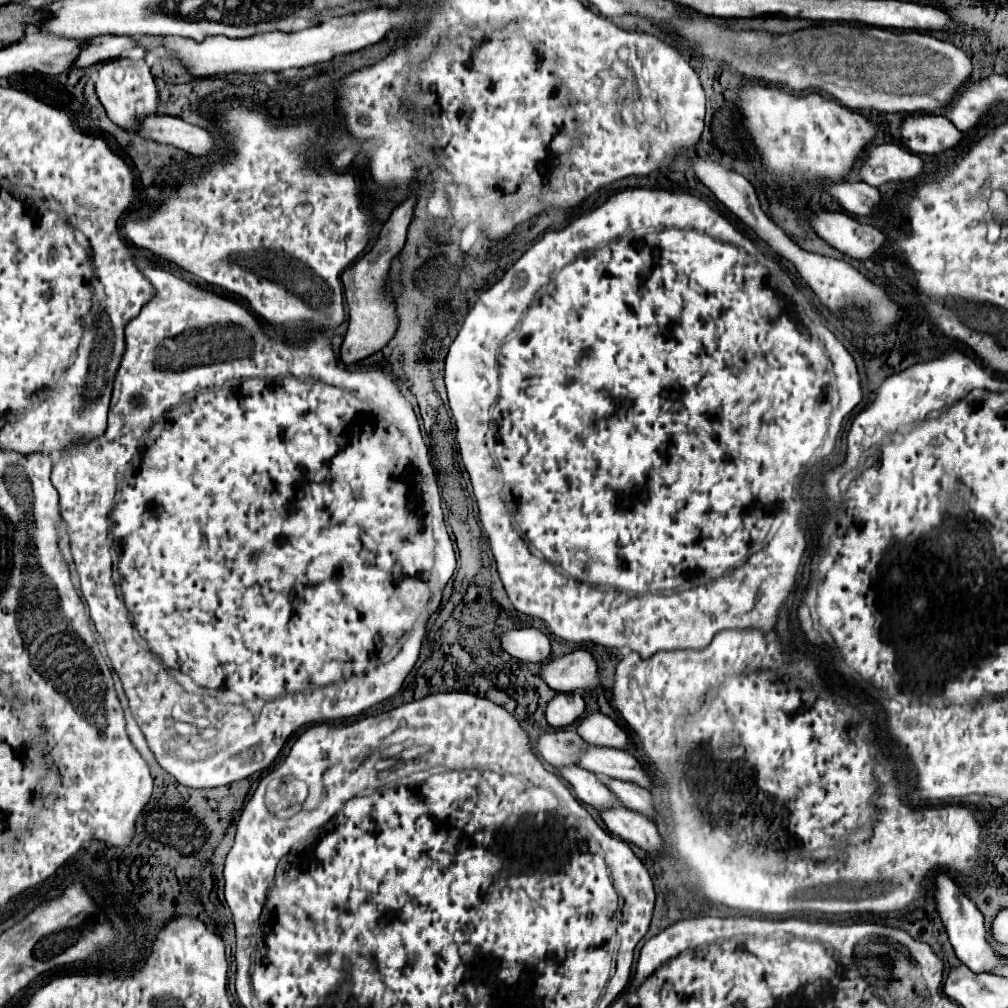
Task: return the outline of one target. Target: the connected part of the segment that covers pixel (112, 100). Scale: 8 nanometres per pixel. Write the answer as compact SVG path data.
M112 59L100 65L98 69L98 79L96 79L96 93L100 103L104 105L108 117L122 129L134 131L136 119L144 117L148 113L156 113L156 101L158 101L158 91L154 77L150 73L150 67L146 65L144 59Z

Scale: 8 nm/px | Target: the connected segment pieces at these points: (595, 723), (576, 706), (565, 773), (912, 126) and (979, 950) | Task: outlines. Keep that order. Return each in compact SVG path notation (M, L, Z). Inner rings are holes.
M590 713L578 721L578 735L590 743L600 747L624 749L628 743L626 733L604 713Z
M556 693L546 707L546 719L552 727L562 729L580 719L584 707L586 705L580 693Z
M578 765L558 767L558 773L572 785L576 797L586 805L592 805L594 809L612 807L618 803L616 795L602 781L598 781L598 777L594 773L582 769Z
M928 113L908 115L900 125L900 135L912 153L926 155L942 153L962 139L962 133L944 115Z
M938 875L938 879L936 879L936 903L938 903L942 923L948 931L950 943L954 947L954 953L968 969L972 969L974 973L986 973L986 971L1004 967L1006 959L996 955L994 947L988 943L988 929L984 923L984 915L978 911L978 907L962 893L962 889L948 875Z

